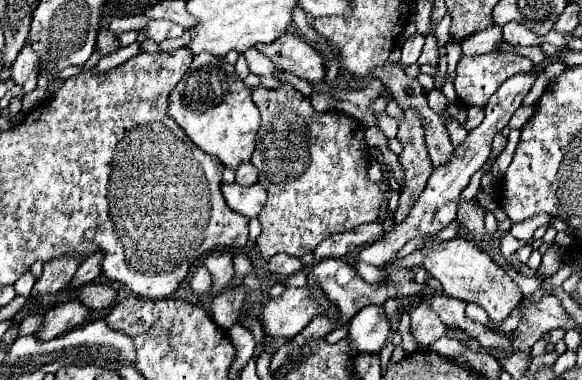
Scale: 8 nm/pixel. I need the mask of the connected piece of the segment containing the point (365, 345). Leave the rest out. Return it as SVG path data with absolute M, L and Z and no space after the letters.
M368 305L360 309L348 323L348 341L360 353L380 353L390 333L390 321L384 307Z

